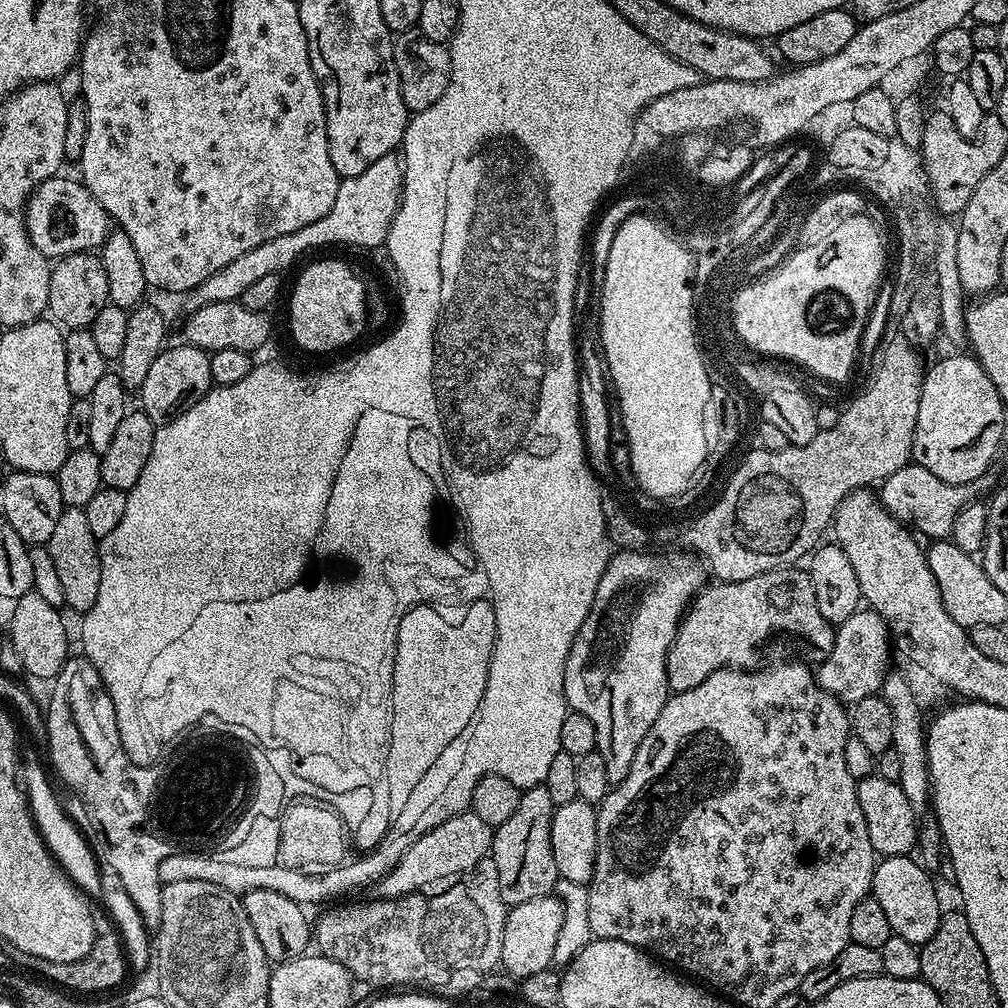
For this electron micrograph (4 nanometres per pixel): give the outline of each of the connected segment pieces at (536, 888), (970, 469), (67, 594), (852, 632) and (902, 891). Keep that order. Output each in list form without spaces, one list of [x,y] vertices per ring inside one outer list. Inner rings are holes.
[[[542,786],[523,789],[514,814],[510,814],[510,818],[506,818],[506,822],[499,824],[493,831],[490,859],[494,862],[494,866],[498,866],[498,890],[502,890],[504,903],[509,906],[518,902],[530,902],[530,898],[549,895],[560,879],[558,866],[554,866],[554,850],[550,846],[550,822],[556,806],[557,804],[550,798],[550,790]]]
[[[944,356],[936,365],[929,367],[922,382],[922,398],[918,402],[918,422],[914,430],[911,459],[930,470],[933,481],[941,484],[972,486],[988,472],[1000,443],[1004,440],[1004,412],[1006,406],[994,390],[994,382],[975,356]]]
[[[65,508],[54,525],[54,534],[50,534],[46,547],[50,558],[54,558],[58,578],[62,581],[65,605],[69,609],[72,607],[77,614],[88,612],[98,598],[98,586],[102,586],[102,566],[98,537],[90,531],[90,522],[83,508]]]
[[[861,610],[836,628],[834,650],[819,661],[820,668],[814,675],[815,683],[845,705],[857,704],[862,698],[877,695],[881,691],[890,652],[890,633],[886,622],[877,612]],[[885,667],[885,668],[884,668]]]
[[[911,855],[885,856],[877,863],[872,875],[871,896],[890,921],[893,936],[906,938],[906,942],[922,946],[930,938],[934,938],[934,930],[938,930],[938,922],[942,915],[940,896],[932,885],[933,877],[924,865],[912,861]]]

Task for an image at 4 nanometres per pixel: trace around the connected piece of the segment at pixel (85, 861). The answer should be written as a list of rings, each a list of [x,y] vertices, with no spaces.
[[[28,759],[25,768],[23,765],[22,780],[26,799],[32,811],[32,818],[49,852],[55,857],[57,864],[60,865],[65,875],[68,875],[77,888],[89,897],[99,897],[103,875],[99,859],[97,855],[95,858],[91,848],[88,847],[83,834],[78,830],[80,828],[77,823],[73,822],[69,814],[66,813],[61,799],[58,800],[55,792],[50,788],[50,782],[36,759]]]

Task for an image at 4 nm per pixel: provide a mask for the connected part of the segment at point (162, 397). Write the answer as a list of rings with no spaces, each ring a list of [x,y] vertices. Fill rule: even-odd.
[[[179,343],[173,348],[168,346],[160,351],[147,371],[146,380],[138,389],[139,407],[157,426],[170,422],[178,414],[194,406],[194,402],[201,400],[208,389],[213,387],[209,353],[190,343]]]

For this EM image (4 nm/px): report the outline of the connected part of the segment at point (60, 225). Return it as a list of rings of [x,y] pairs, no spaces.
[[[64,174],[51,176],[32,191],[28,205],[24,207],[24,224],[28,227],[30,242],[34,242],[34,246],[38,246],[41,254],[49,258],[99,249],[110,231],[108,211],[100,205],[98,198],[94,198],[94,194],[90,194],[90,190],[79,179],[67,180]]]

